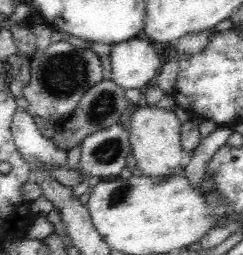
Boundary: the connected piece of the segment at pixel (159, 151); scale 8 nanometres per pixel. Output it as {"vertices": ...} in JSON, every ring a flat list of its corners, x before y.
{"vertices":[[141,103,133,115,126,116,125,124,130,133,131,153,136,159,137,175,168,176,183,168,185,153,181,145,182,124,174,111]]}

